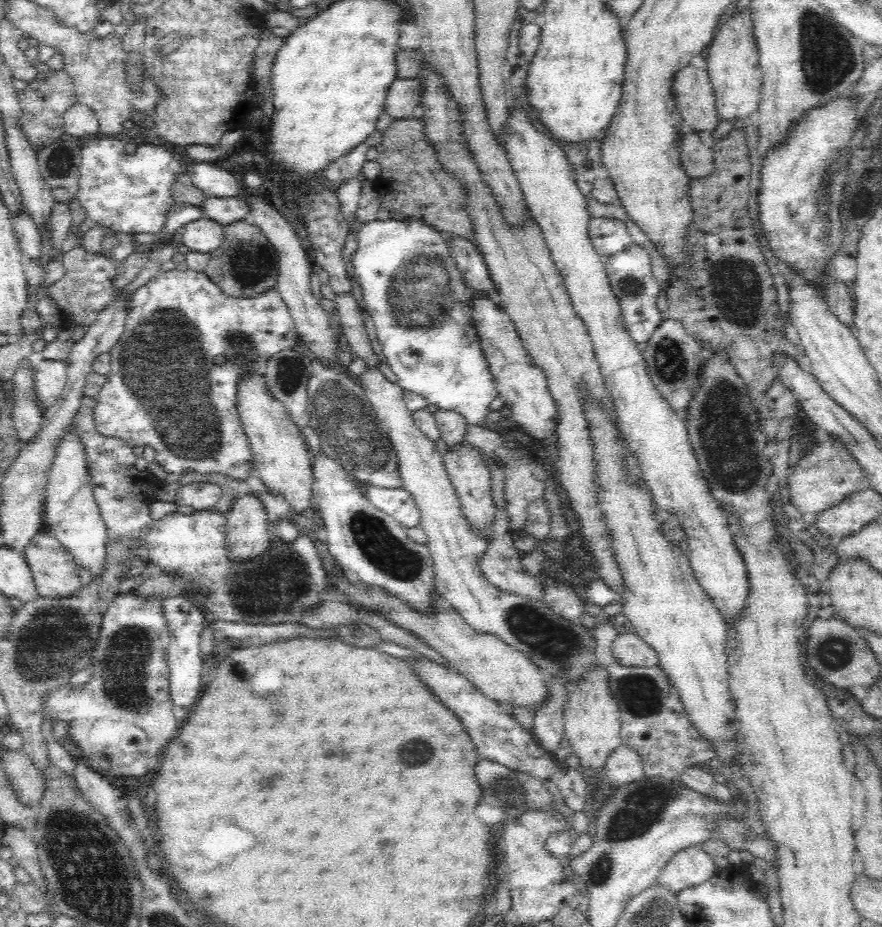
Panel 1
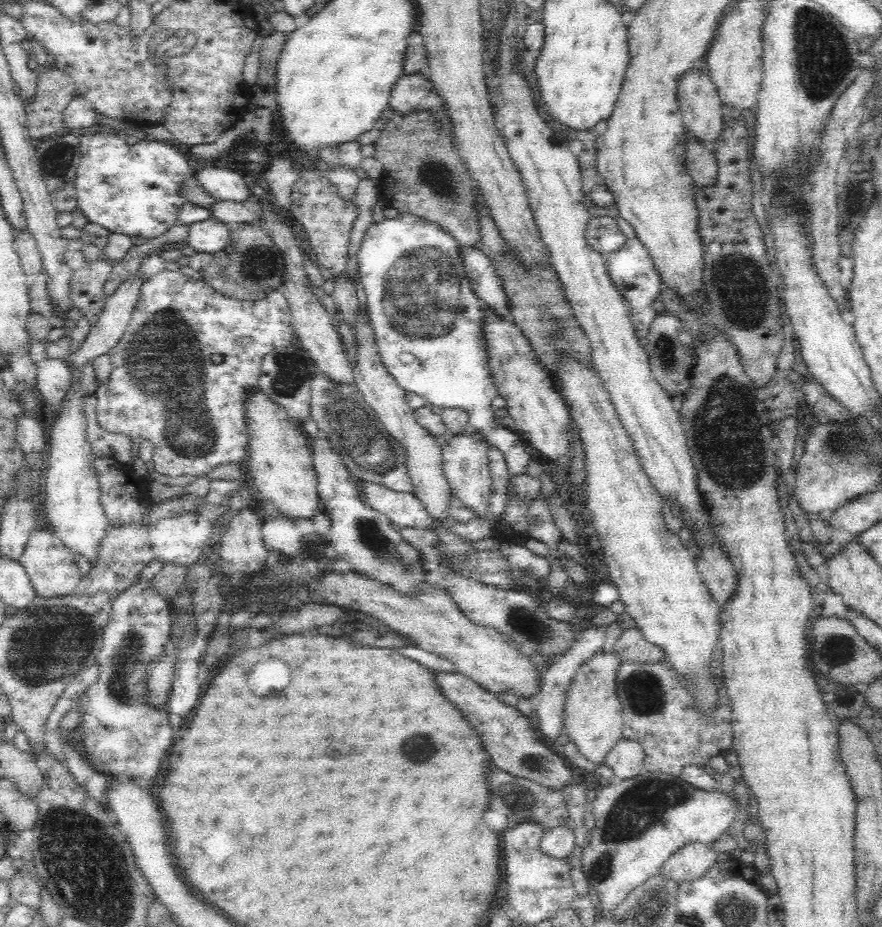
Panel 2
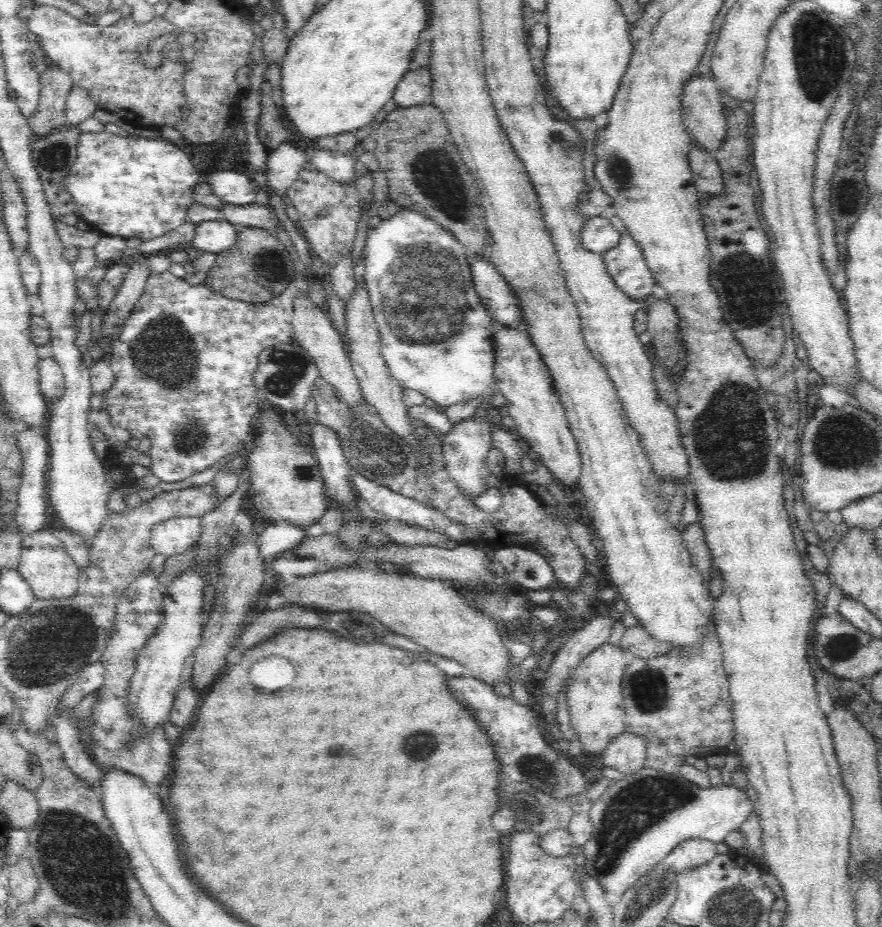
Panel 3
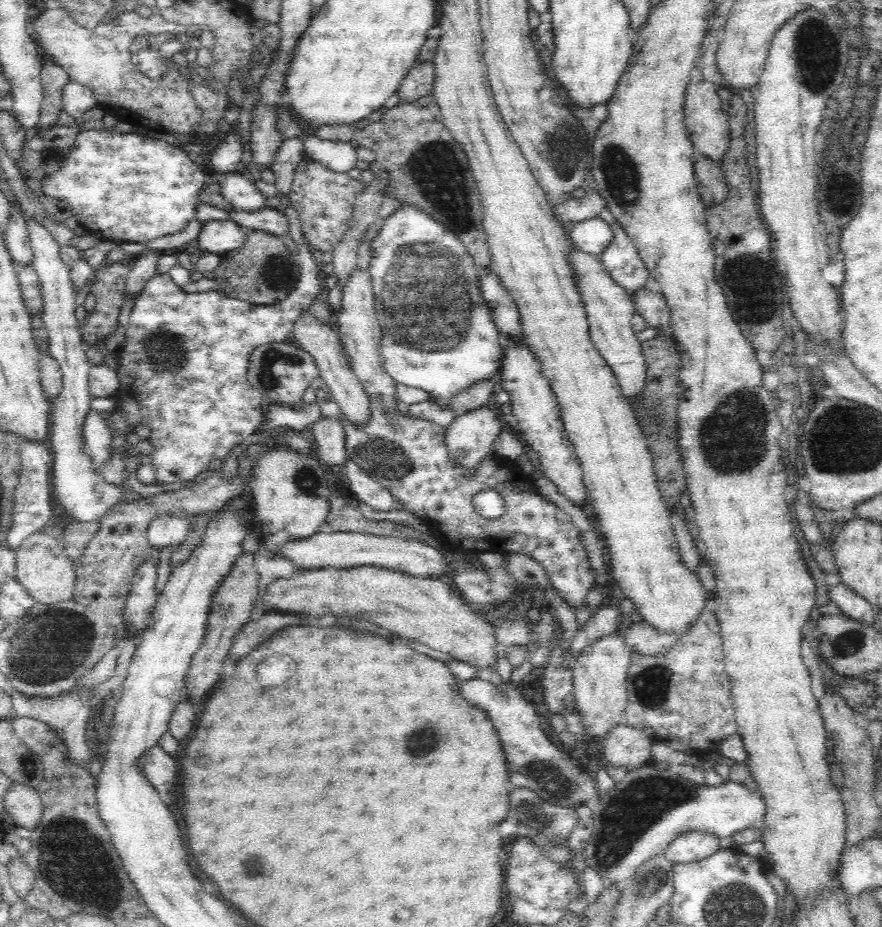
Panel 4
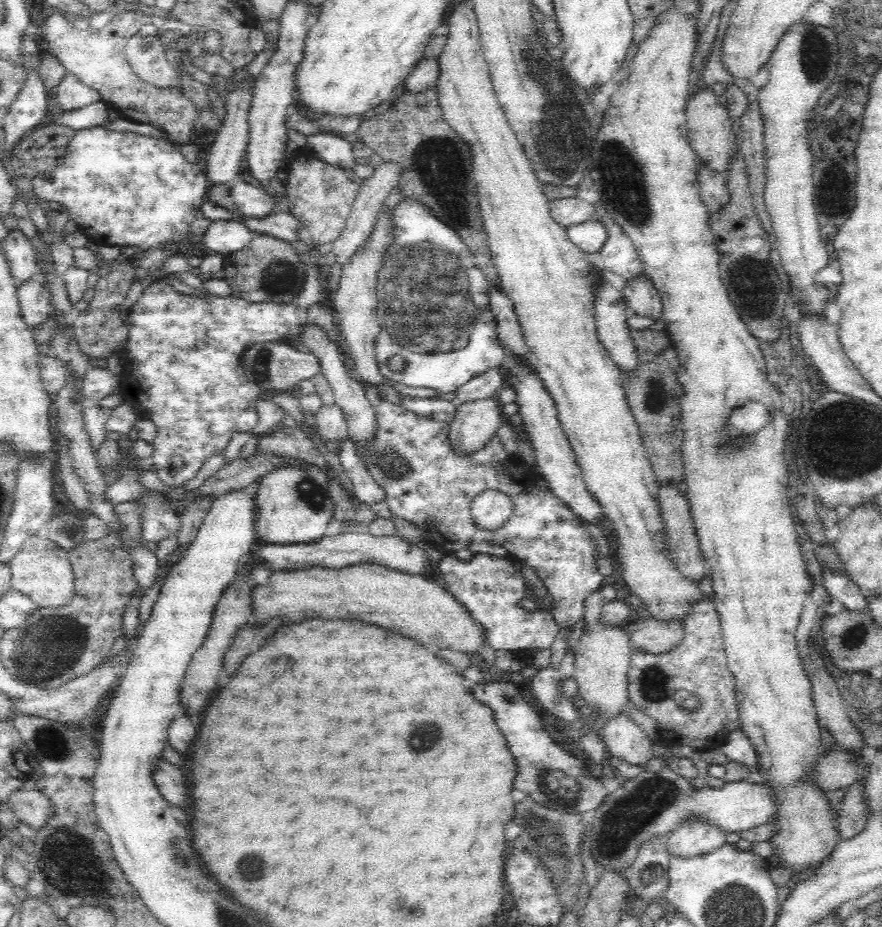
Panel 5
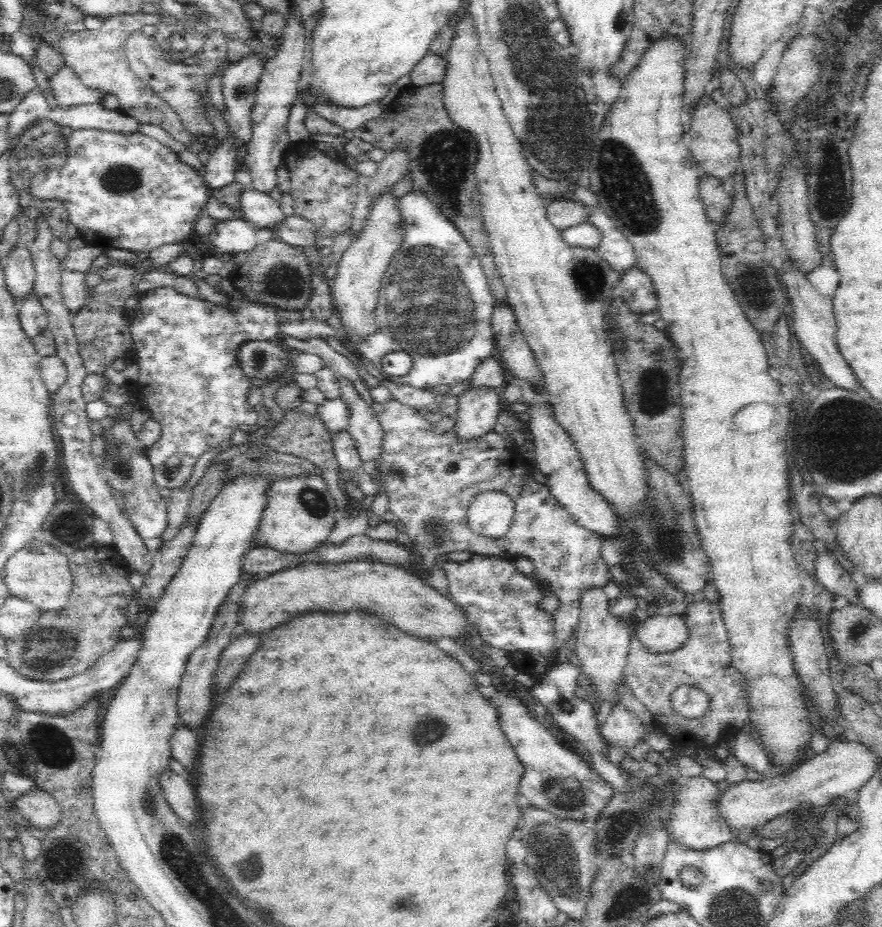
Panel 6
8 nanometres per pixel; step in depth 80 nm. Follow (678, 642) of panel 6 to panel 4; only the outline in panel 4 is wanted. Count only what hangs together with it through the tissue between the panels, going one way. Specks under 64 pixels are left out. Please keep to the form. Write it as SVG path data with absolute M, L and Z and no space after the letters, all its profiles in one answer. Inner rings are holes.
M633 619L622 636L626 647L638 656L660 656L676 644L678 635L662 634L654 631L643 620Z

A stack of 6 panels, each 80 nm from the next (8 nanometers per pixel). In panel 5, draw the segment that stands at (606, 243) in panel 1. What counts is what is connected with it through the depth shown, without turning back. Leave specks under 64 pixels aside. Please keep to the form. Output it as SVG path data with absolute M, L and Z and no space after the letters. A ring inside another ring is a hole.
M590 219L582 224L571 225L566 229L572 244L586 254L600 252L608 238L606 225L598 219Z

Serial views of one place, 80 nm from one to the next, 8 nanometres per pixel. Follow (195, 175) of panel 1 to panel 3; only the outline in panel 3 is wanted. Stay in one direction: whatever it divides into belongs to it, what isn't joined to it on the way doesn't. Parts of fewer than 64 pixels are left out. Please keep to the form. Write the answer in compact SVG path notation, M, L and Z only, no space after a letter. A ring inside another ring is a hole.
M212 170L202 174L202 180L223 203L246 206L254 202L257 187L251 176L232 170Z

